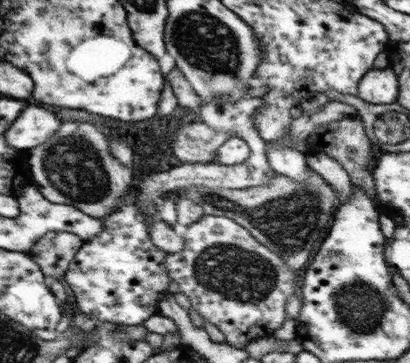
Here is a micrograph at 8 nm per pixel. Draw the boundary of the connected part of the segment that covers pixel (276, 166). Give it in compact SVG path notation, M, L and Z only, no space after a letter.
M266 141L265 150L268 163L275 173L288 176L298 183L308 177L309 166L304 153L275 141Z

